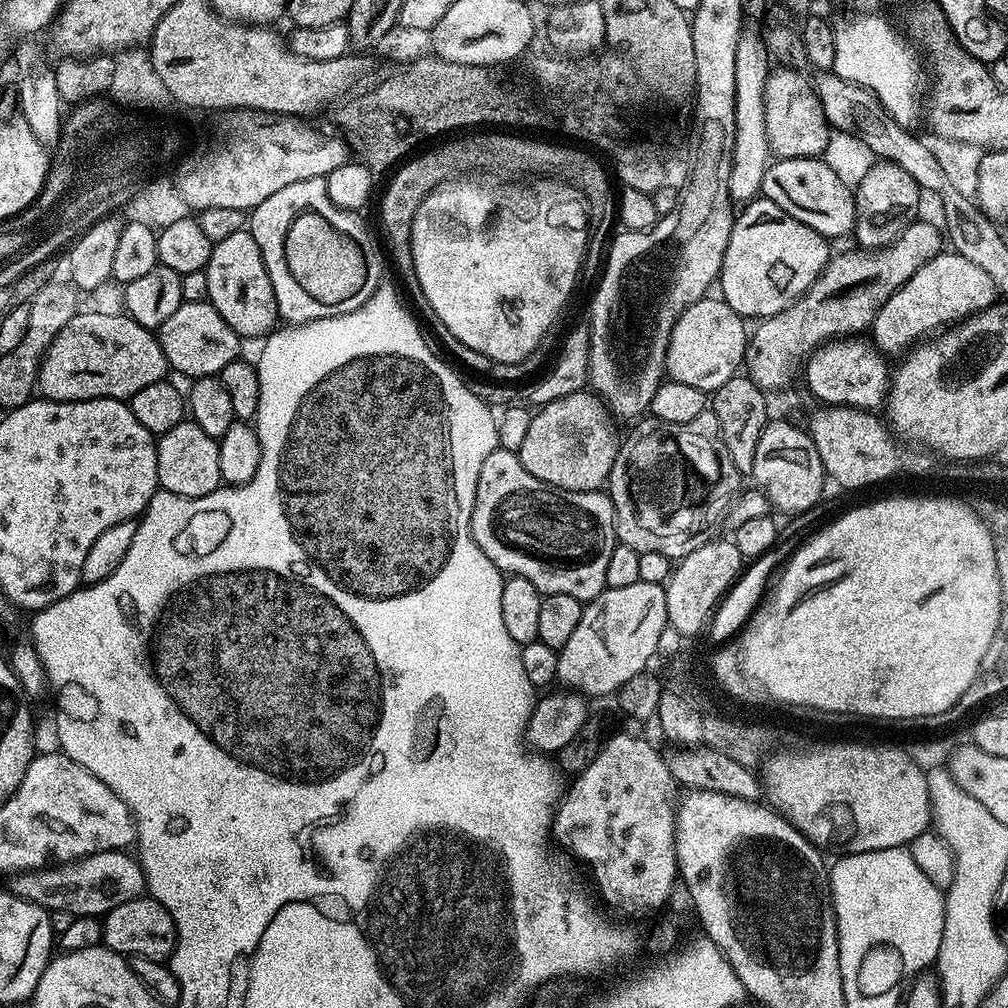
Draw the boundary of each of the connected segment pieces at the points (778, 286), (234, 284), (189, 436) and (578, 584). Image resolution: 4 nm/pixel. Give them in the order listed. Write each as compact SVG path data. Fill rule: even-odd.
M753 198L741 208L726 246L718 287L724 291L722 299L741 318L767 318L795 304L819 278L830 259L829 241L769 200Z
M251 231L230 234L230 238L222 238L222 242L213 244L206 271L208 273L207 303L216 307L218 314L222 314L222 318L237 336L264 338L277 327L278 313L274 286L264 265L262 250L258 250L258 242L254 242Z
M185 418L156 441L158 454L158 485L163 491L179 496L205 496L221 487L218 470L217 437L206 434L191 418Z
M499 447L482 462L482 474L478 474L478 486L476 487L476 501L472 511L472 537L476 540L476 545L494 562L501 573L508 576L521 576L526 578L526 582L534 582L534 586L544 596L553 596L554 594L570 594L570 598L578 598L581 602L593 600L599 592L603 592L606 587L606 565L610 562L610 554L614 554L618 543L616 538L616 515L612 505L612 497L603 491L595 492L567 492L561 488L552 488L546 482L534 478L526 466L522 466L519 455L514 452L508 452Z

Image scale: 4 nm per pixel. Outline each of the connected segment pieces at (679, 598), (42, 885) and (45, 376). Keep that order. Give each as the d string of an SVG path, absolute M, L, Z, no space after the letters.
M731 539L710 540L701 544L673 567L672 575L666 581L664 593L668 622L680 628L680 632L698 632L701 626L712 620L717 605L741 572L742 558L738 554L738 546Z
M124 850L96 852L92 856L60 862L43 870L24 870L11 877L10 891L23 900L48 909L49 913L70 910L70 914L76 917L103 918L110 910L114 910L114 906L122 906L122 902L130 902L145 895L144 870L140 867L139 859L135 855L127 856L128 854Z
M98 310L92 312L77 311L58 330L48 348L40 357L40 373L38 375L38 392L46 400L122 400L127 401L138 394L143 387L158 383L165 379L169 371L168 360L162 354L159 339L149 329L134 322L127 314L110 316Z

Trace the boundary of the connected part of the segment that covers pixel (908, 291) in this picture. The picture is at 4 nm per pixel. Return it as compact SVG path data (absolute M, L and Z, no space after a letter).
M944 250L940 255L930 258L930 262L915 272L889 298L886 306L878 310L870 336L881 353L889 354L906 344L913 345L921 338L951 326L966 316L973 316L997 303L997 300L998 289L994 286L994 278L990 278L982 266L974 266L970 258L962 258L954 250Z

